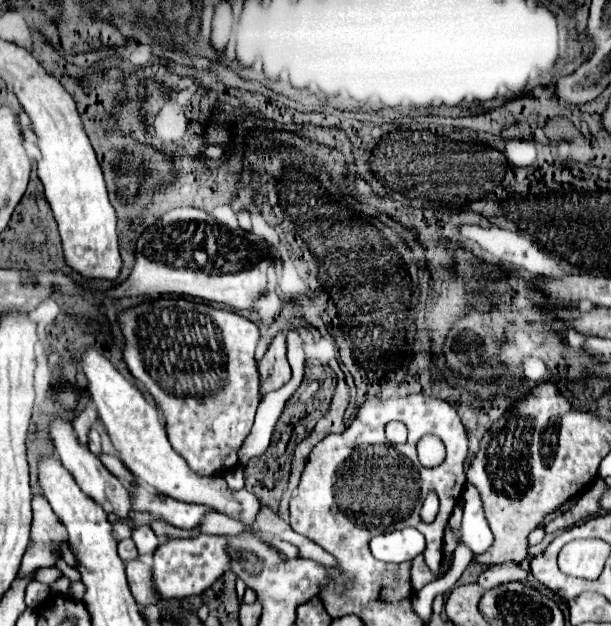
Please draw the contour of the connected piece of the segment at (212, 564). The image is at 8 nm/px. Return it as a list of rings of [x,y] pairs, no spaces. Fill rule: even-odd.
[[[198,534],[192,538],[176,538],[158,546],[154,554],[154,586],[162,600],[184,598],[195,607],[202,604],[201,595],[216,582],[228,568],[230,558],[226,554],[226,536]]]

